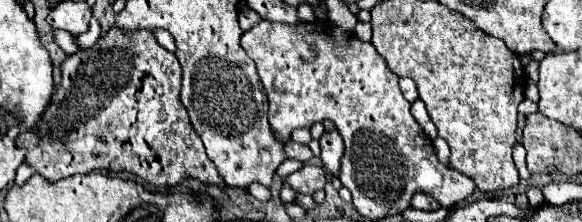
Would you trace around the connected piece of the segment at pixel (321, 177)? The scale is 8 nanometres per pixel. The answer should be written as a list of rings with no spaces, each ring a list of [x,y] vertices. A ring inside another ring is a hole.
[[[306,163],[302,169],[298,169],[296,173],[292,173],[290,177],[284,179],[284,183],[292,185],[298,193],[314,193],[318,189],[324,189],[326,185],[326,171],[318,165]]]

